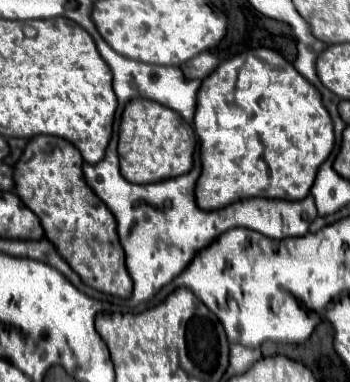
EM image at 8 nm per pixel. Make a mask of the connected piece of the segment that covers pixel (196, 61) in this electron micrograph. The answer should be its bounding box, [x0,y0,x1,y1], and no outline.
[181,53,217,79]

